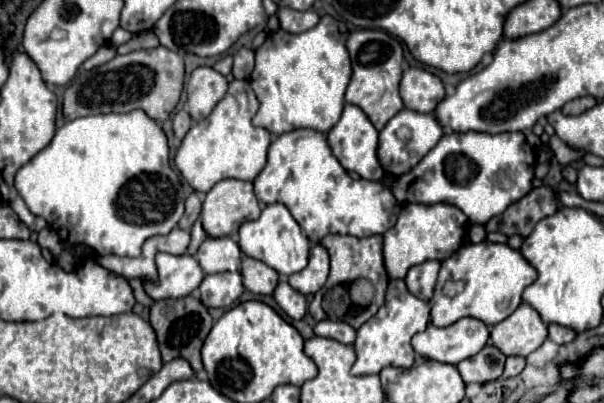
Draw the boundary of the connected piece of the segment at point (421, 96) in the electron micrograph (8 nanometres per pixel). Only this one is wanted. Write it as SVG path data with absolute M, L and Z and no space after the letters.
M407 68L403 72L401 98L405 108L415 112L433 112L441 96L445 96L445 86L439 76L423 68Z

